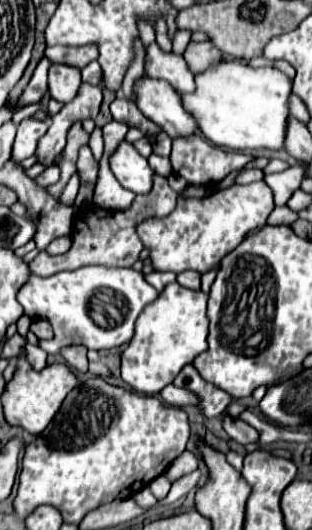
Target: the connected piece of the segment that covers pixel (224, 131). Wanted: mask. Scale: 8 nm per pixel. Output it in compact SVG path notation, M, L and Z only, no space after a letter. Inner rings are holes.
M225 59L219 65L207 69L207 73L195 75L197 89L191 95L181 95L185 109L199 121L201 133L217 147L233 151L283 151L283 139L287 135L287 121L291 119L289 97L293 93L293 81L287 79L281 71L271 67L253 69L245 61Z

